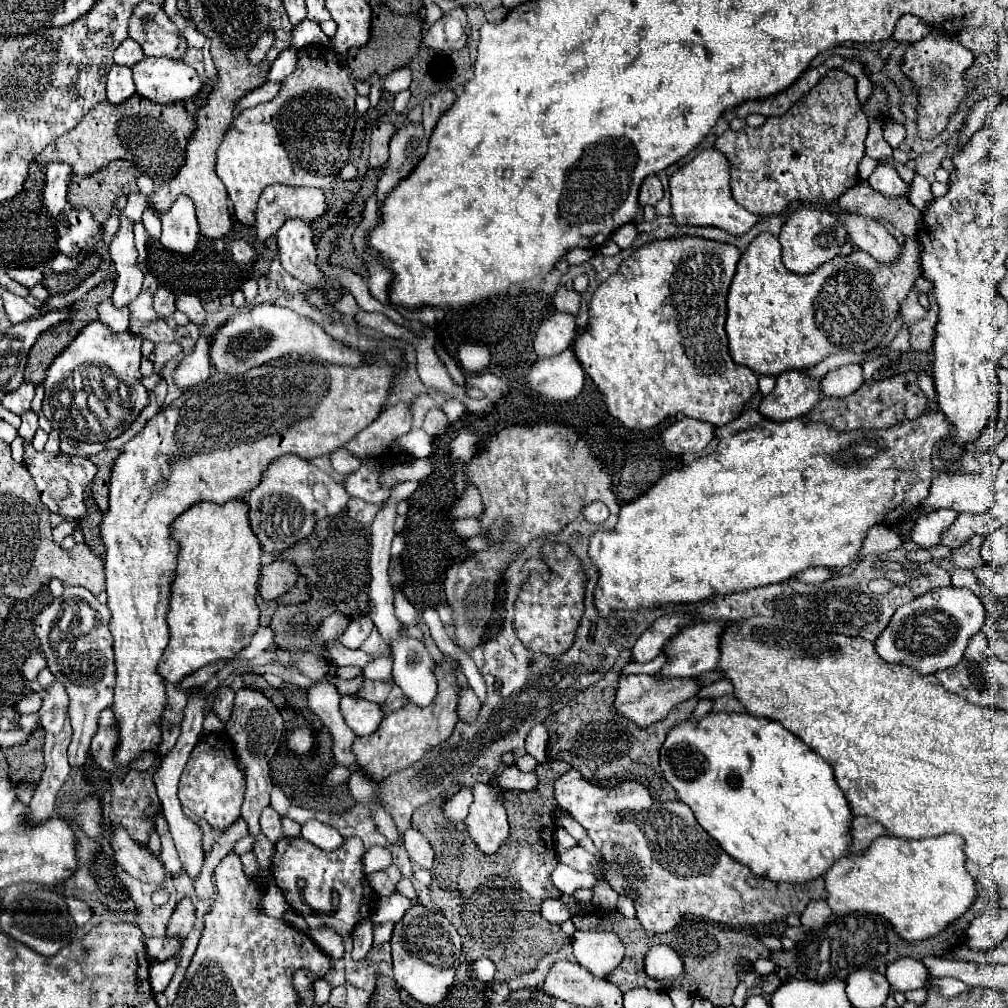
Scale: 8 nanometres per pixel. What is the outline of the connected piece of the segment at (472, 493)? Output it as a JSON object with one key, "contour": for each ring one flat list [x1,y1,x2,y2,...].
{"contour":[[466,486,466,494,462,496,460,502,456,502,456,506,452,508,452,518,476,518,484,512,484,506,482,506,482,498,476,490,476,486]]}

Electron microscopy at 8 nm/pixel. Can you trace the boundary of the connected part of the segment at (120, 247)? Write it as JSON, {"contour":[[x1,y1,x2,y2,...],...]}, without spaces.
{"contour":[[124,216,120,220,120,230,110,244,110,254,118,272,112,300,116,306,130,306,130,302,140,294,144,274,138,266,138,250,134,246,132,224]]}

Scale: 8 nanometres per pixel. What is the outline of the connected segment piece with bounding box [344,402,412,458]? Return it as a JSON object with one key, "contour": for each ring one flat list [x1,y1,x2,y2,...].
{"contour":[[396,402,388,406,368,428,364,428,344,448,354,452,358,458,374,458,386,450,386,446,408,434,412,428,412,404]]}

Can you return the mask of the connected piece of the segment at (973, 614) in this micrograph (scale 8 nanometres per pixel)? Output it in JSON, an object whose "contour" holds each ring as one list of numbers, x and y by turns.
{"contour":[[934,588,908,604,896,608,884,634,874,642,878,656,888,664,904,664,916,674,936,674,956,666,966,650,968,640,986,622,986,612,972,590,966,588]]}

